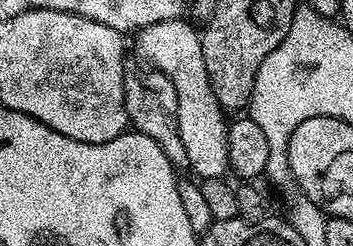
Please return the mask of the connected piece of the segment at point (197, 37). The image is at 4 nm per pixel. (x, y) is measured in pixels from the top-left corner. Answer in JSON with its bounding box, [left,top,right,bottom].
[137,18,228,179]

